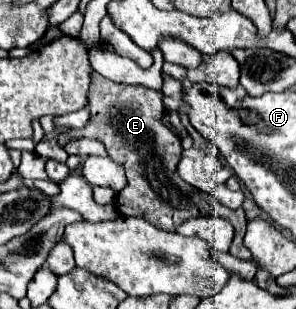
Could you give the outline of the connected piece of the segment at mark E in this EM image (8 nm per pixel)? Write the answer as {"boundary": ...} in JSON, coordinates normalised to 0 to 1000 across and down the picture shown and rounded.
{"boundary":[[[311,236],[297,327],[304,327],[304,405],[291,405],[277,430],[209,430],[203,476],[236,443],[277,443],[277,437],[318,443],[358,469],[365,508],[405,528],[426,547],[432,573],[432,599],[399,625],[392,644],[405,696],[486,702],[500,722],[561,748],[595,748],[601,722],[642,702],[682,702],[682,696],[757,702],[791,735],[791,780],[777,793],[777,825],[824,845],[851,845],[851,819],[824,793],[824,754],[838,722],[824,676],[770,676],[723,631],[689,625],[635,599],[622,579],[608,579],[595,534],[615,508],[615,469],[608,450],[541,398],[541,379],[554,372],[554,340],[547,340],[547,307],[534,294],[500,282],[399,275],[351,256],[331,236]]]}

